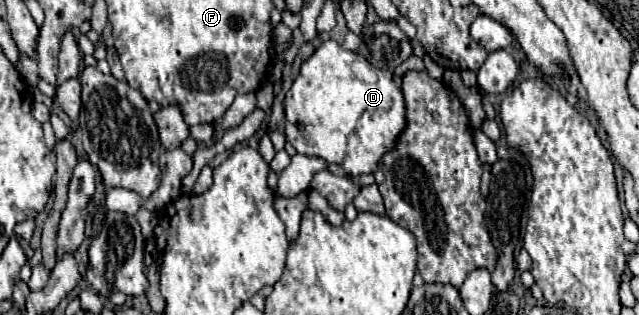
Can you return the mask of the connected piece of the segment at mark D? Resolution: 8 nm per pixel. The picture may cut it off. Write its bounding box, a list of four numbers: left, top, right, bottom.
[285,40,405,176]

